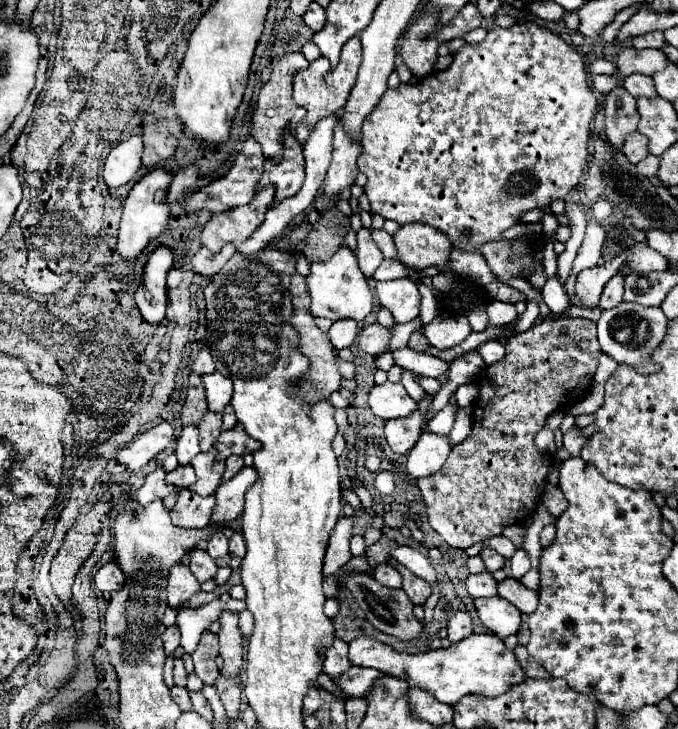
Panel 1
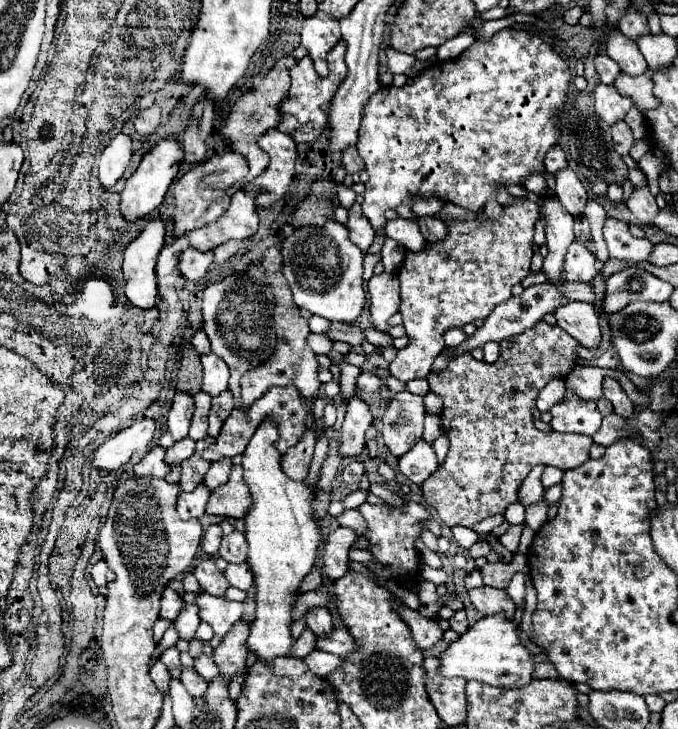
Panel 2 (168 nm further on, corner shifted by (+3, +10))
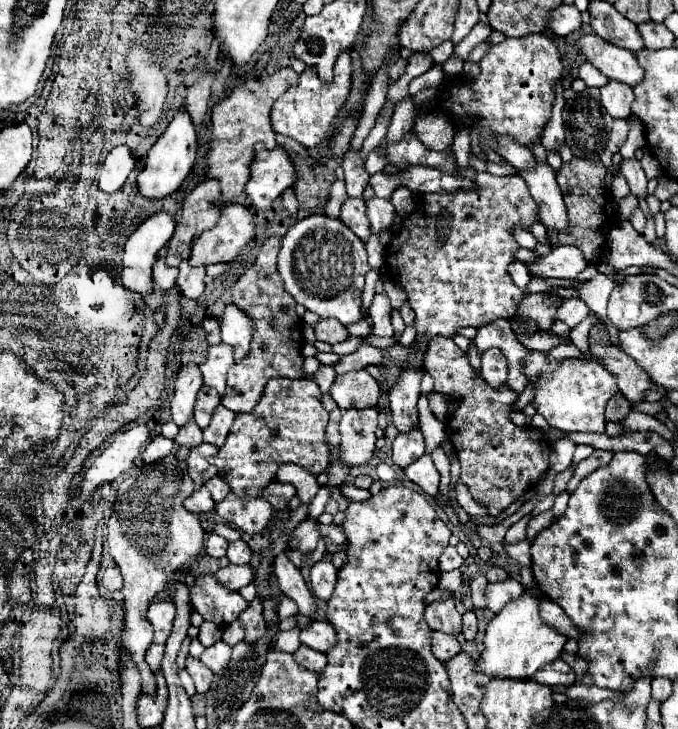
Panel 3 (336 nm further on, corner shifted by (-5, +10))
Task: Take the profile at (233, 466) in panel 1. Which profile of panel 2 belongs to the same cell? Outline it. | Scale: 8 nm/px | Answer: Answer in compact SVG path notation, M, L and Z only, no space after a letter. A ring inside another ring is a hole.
M219 460L219 462L213 462L209 472L205 474L205 480L203 484L209 488L209 490L215 490L219 486L223 486L223 482L229 480L229 472L231 472L231 460Z

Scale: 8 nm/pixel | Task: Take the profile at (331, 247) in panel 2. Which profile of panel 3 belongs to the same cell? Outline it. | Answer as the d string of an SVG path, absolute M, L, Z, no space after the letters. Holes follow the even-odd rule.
M311 214L295 222L283 238L277 268L285 282L285 290L307 310L321 318L337 318L345 326L363 318L361 294L369 270L367 250L365 244L337 218Z

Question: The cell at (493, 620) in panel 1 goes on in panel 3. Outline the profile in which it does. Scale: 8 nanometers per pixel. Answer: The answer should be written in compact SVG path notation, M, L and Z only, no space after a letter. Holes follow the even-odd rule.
M505 580L505 582L497 582L497 584L487 584L487 588L485 588L487 608L497 614L505 604L519 598L523 594L523 590L525 588L517 580Z

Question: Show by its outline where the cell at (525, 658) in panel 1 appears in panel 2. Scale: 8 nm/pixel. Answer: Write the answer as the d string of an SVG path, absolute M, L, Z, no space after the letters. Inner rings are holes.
M537 656L537 658L535 658L533 678L551 678L551 680L559 680L559 674L557 674L555 666L553 666L545 656Z

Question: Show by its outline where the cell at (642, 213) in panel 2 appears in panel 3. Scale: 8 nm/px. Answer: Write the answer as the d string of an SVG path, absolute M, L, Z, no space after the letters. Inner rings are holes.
M635 158L623 160L621 162L621 174L629 182L631 194L635 194L637 198L647 198L647 176L645 176L639 160L635 160Z

